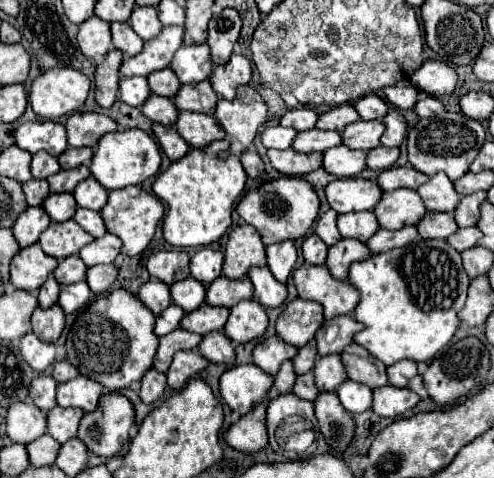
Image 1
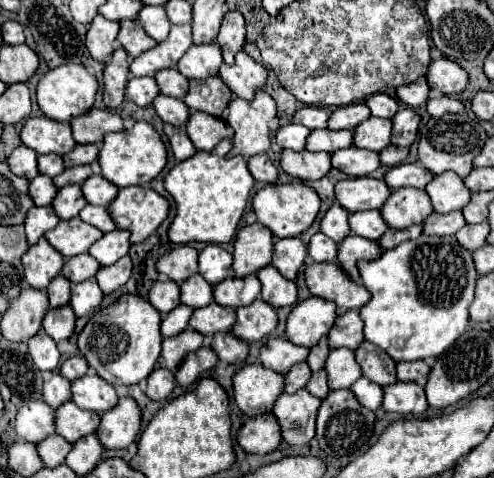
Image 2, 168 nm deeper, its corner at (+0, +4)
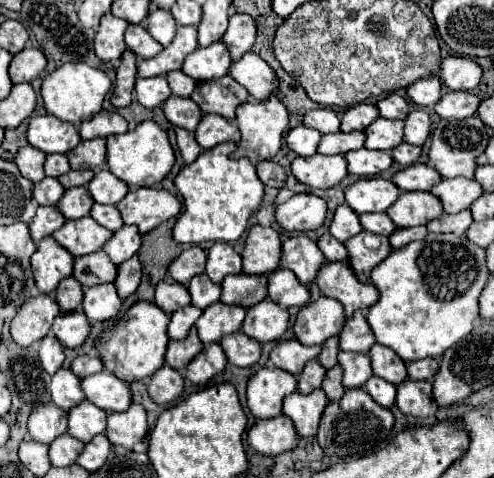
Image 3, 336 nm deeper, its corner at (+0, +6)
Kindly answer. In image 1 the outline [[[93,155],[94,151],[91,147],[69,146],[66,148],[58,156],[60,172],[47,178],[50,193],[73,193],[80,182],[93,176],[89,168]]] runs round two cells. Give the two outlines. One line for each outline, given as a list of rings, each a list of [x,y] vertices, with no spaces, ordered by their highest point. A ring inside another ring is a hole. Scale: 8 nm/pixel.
[[[69,146],[58,156],[58,163],[61,169],[71,170],[71,168],[76,168],[78,166],[89,165],[93,155],[94,151],[91,147]]]
[[[89,165],[78,166],[71,170],[60,169],[60,172],[47,178],[50,193],[73,193],[76,186],[89,176],[93,176]]]

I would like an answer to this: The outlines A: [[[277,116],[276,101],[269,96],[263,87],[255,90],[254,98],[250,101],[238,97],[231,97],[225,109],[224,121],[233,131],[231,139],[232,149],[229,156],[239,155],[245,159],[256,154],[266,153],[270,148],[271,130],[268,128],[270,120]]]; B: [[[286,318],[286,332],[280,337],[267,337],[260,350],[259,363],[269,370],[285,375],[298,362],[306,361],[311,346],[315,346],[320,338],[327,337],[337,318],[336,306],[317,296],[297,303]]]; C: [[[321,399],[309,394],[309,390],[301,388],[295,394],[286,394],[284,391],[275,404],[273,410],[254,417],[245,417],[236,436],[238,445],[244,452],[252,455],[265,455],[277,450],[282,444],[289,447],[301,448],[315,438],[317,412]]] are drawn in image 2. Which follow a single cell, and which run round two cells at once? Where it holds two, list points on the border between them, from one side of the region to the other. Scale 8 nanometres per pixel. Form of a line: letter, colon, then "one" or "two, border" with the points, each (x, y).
A: one
B: two, border (285, 335), (289, 341), (304, 345), (308, 349)
C: two, border (272, 411), (279, 426), (282, 443)

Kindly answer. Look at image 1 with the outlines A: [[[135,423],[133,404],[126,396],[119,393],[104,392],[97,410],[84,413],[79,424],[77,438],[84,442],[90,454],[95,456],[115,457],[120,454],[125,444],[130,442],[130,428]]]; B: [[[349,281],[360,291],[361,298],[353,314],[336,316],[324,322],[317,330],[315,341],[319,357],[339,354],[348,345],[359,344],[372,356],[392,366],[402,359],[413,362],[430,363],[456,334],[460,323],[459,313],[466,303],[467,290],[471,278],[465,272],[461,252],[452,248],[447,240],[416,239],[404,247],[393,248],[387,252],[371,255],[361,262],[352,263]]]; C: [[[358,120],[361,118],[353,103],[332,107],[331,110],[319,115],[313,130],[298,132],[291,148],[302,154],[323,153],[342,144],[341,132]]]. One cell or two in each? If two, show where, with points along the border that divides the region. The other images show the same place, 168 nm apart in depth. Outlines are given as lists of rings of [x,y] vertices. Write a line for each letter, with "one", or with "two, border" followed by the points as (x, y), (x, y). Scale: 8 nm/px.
A: one
B: two, border (352, 314), (362, 326), (354, 335), (354, 342)
C: two, border (314, 127), (325, 130), (337, 130), (340, 133)

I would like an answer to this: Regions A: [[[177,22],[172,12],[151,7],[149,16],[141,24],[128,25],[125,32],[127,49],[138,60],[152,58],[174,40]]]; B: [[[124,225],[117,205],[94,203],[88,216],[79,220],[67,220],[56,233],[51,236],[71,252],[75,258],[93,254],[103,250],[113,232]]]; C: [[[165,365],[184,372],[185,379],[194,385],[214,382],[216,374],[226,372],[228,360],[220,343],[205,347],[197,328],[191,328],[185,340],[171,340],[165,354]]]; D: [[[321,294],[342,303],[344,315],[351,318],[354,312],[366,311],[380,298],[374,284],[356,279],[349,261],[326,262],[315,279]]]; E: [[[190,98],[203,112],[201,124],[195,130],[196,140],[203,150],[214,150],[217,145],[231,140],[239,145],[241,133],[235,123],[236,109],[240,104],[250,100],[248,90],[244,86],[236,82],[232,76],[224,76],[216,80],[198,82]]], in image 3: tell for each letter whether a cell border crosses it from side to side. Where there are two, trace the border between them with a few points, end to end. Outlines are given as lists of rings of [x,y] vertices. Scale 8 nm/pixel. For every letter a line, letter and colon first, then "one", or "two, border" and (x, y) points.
A: two, border (143, 23), (142, 25), (145, 29), (164, 47)
B: two, border (89, 214), (100, 223), (112, 232)
C: two, border (204, 346), (187, 364), (184, 371)
D: one
E: two, border (203, 113), (219, 114), (234, 121)

